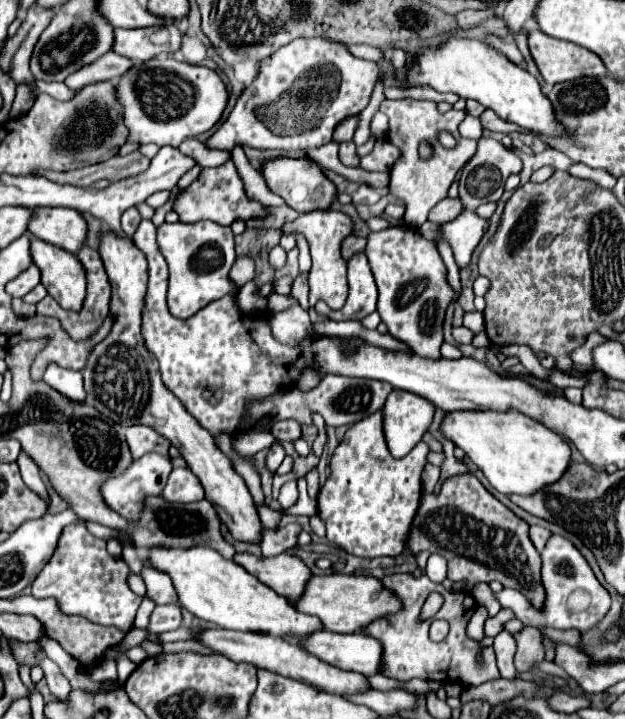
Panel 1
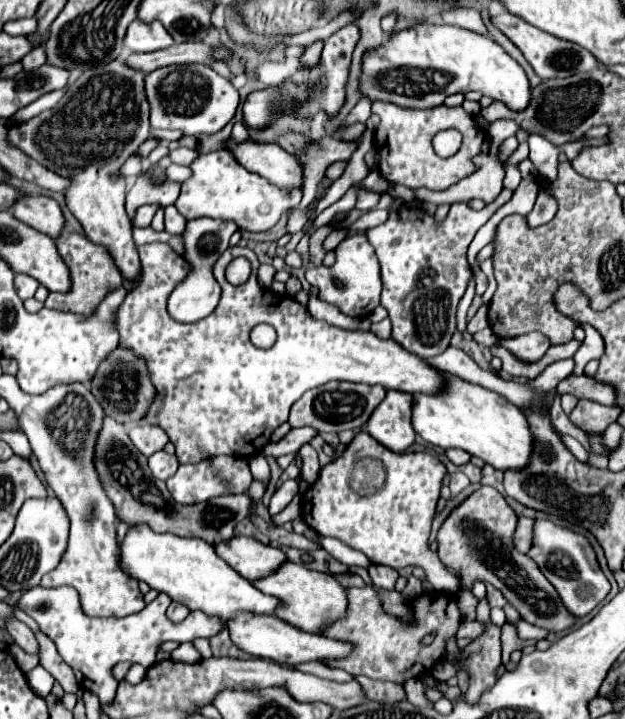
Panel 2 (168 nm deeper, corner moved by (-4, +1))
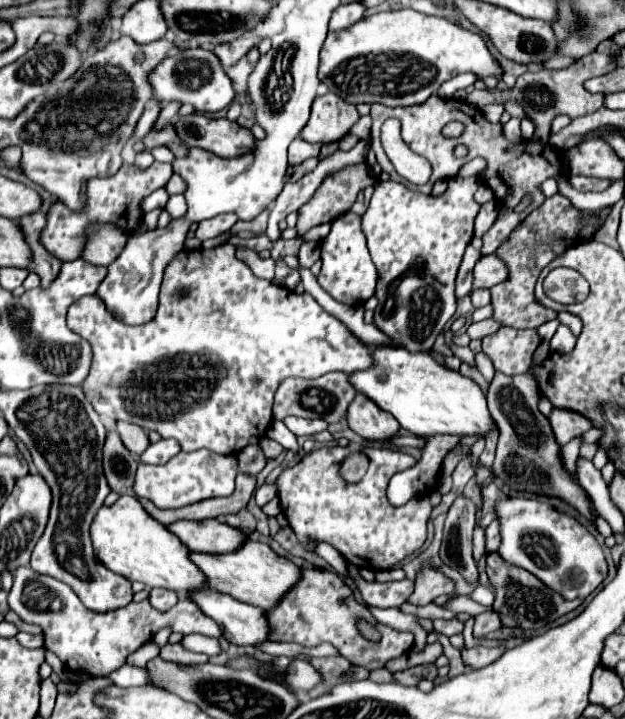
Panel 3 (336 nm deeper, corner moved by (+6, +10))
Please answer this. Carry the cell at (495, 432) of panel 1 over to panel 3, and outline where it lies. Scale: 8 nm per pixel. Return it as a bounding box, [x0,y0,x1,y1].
[349,346,495,436]

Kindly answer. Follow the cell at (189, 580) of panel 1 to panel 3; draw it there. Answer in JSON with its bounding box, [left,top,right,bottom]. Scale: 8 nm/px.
[89,496,205,594]

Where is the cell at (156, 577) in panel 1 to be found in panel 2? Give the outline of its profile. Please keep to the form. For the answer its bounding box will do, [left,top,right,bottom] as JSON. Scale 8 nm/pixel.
[15,587,223,703]

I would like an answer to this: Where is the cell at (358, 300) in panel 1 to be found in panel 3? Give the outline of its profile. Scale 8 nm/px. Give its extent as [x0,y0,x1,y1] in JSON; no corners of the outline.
[317,210,377,304]

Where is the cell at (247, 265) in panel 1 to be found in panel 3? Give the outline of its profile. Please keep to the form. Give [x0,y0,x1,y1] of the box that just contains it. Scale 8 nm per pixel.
[67,244,371,454]

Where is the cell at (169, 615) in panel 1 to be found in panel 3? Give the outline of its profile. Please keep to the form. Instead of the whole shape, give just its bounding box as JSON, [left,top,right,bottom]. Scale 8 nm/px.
[149,588,177,612]

